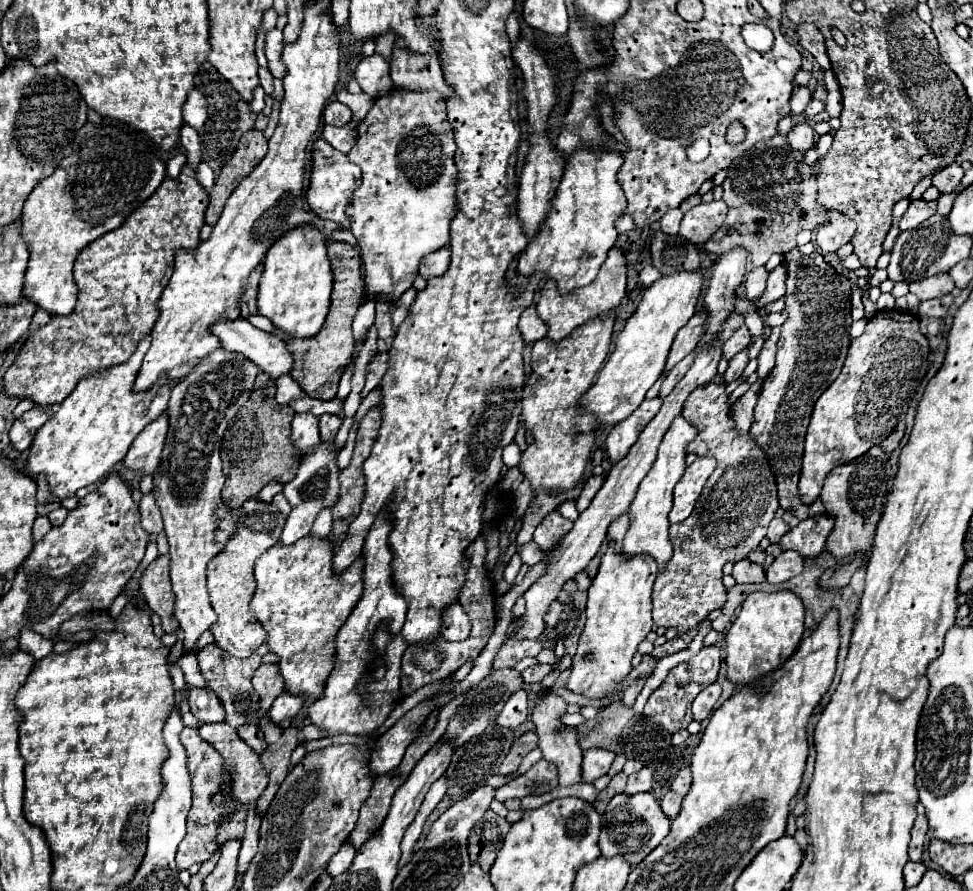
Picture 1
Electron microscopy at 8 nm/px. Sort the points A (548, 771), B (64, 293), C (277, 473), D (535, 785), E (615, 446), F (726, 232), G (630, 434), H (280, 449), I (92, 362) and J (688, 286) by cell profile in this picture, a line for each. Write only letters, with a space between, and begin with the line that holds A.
A D
B
C H
E G
F
I
J

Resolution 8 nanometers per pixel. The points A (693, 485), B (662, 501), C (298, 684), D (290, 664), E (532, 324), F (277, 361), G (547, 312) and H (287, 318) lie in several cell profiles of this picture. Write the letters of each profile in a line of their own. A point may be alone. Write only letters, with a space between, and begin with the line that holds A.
A
B
C D
E
F
G
H

